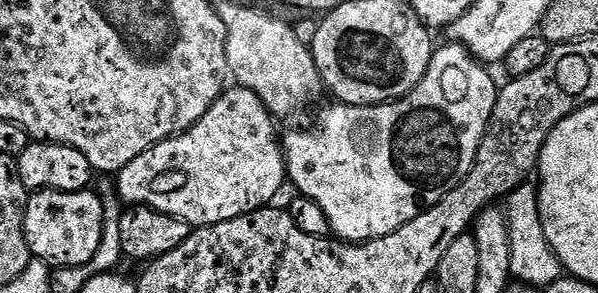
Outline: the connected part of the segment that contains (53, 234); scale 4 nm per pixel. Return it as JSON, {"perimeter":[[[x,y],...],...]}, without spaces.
{"perimeter":[[[94,189],[77,192],[41,190],[32,193],[25,212],[25,240],[32,255],[52,268],[83,266],[99,254],[103,246],[103,225],[109,222]]]}

